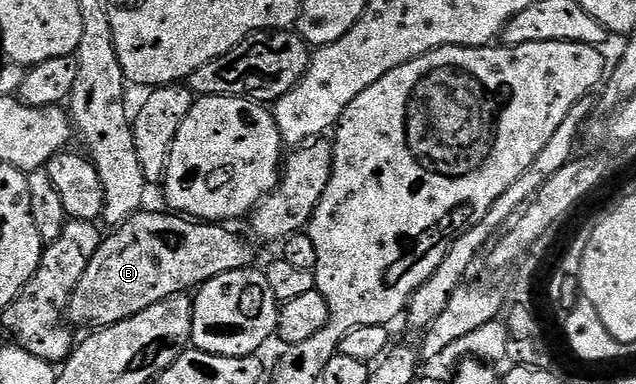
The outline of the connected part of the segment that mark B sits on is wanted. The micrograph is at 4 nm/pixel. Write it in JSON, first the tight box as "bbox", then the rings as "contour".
{"bbox":[68,212,255,331],"contour":[[[139,212],[131,216],[123,226],[113,227],[103,237],[100,248],[92,256],[92,260],[88,264],[88,268],[84,268],[84,276],[80,276],[80,284],[76,284],[76,288],[70,297],[70,309],[68,311],[68,322],[71,327],[90,326],[91,331],[103,330],[106,326],[116,324],[120,320],[128,320],[132,316],[136,316],[136,312],[144,312],[144,308],[152,308],[152,304],[160,304],[160,300],[168,300],[173,298],[175,294],[186,294],[187,292],[197,291],[198,287],[204,285],[208,280],[212,280],[216,276],[220,276],[224,272],[236,272],[237,270],[248,270],[255,265],[254,250],[237,234],[236,231],[230,230],[229,225],[219,224],[216,222],[203,222],[201,220],[191,220],[185,216],[179,216],[174,212],[165,212],[166,214],[146,214],[147,212]]]}

